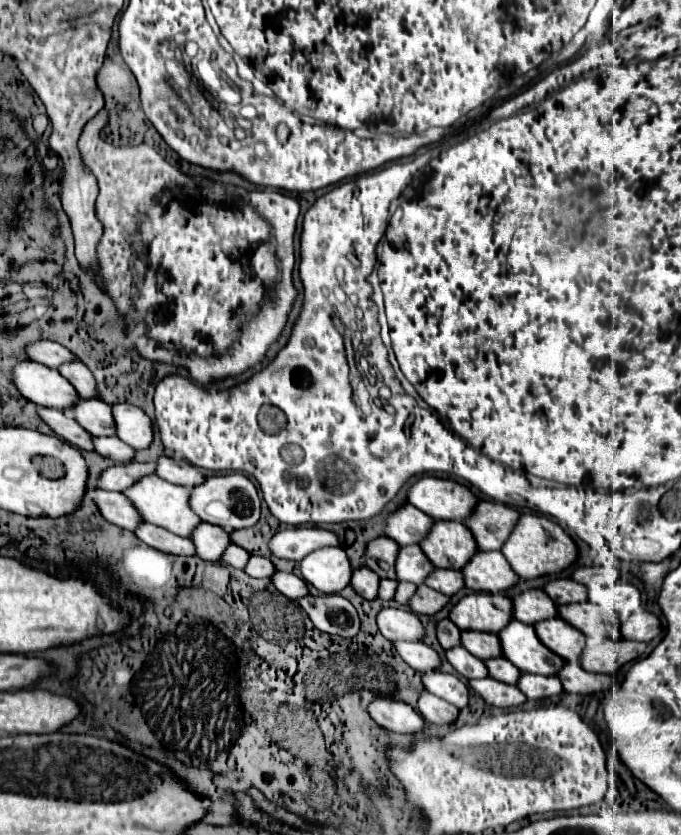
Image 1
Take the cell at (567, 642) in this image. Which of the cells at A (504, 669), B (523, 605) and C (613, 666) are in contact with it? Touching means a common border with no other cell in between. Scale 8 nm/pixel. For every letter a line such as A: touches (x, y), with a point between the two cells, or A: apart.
A: apart
B: touches (544, 619)
C: touches (582, 649)

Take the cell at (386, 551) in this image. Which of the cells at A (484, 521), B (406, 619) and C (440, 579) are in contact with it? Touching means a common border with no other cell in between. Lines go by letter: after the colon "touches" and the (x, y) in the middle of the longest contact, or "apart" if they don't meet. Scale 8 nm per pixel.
A: apart
B: apart
C: apart

